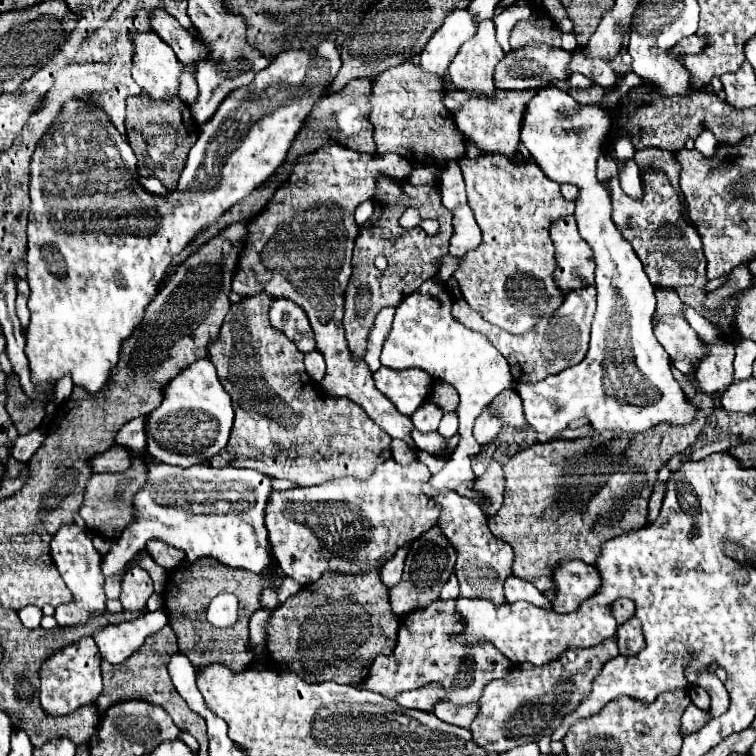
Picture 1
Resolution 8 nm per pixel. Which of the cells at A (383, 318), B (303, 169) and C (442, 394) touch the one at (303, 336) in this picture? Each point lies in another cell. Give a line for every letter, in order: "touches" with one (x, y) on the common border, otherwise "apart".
A: apart
B: touches (306, 316)
C: apart

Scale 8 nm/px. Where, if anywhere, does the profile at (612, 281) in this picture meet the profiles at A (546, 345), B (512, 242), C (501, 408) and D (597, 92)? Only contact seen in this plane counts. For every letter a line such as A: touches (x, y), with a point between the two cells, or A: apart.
A: touches (586, 351)
B: touches (544, 173)
C: touches (522, 405)
D: touches (577, 100)

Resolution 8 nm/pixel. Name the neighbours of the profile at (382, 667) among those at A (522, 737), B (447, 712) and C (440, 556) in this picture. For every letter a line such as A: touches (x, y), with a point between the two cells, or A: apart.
A: touches (491, 680)
B: touches (460, 704)
C: touches (419, 609)

